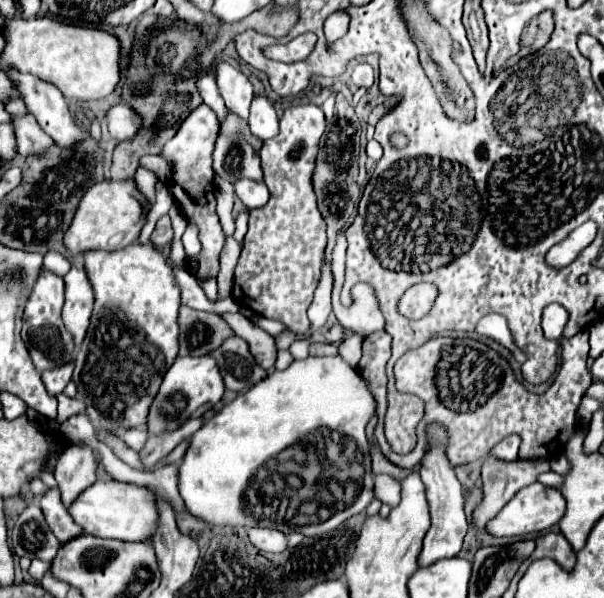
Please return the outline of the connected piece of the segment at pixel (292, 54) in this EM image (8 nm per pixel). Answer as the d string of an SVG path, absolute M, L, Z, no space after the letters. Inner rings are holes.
M303 33L299 37L295 37L293 41L285 43L285 45L271 45L265 49L265 55L273 61L283 61L283 63L293 63L293 61L301 61L305 59L313 47L315 47L317 37L313 33Z

